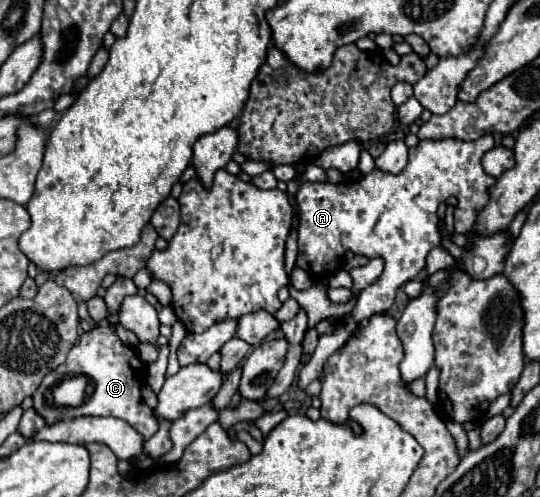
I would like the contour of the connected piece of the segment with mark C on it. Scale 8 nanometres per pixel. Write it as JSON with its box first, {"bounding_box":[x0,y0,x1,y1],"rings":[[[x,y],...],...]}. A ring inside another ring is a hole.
{"bounding_box":[32,326,158,440],"rings":[[[106,326],[94,328],[92,332],[84,332],[80,336],[78,344],[70,350],[68,360],[44,378],[44,382],[32,396],[32,400],[34,400],[32,408],[46,420],[46,424],[54,424],[58,420],[78,418],[78,416],[114,416],[114,418],[128,422],[132,428],[136,428],[144,436],[144,440],[148,440],[150,436],[154,436],[158,432],[158,420],[152,416],[152,410],[144,404],[142,394],[140,394],[140,388],[142,388],[140,382],[144,380],[144,370],[146,368],[140,362],[138,354],[132,348],[124,346],[110,328],[106,328]],[[64,376],[88,376],[94,384],[94,392],[78,408],[66,408],[66,406],[48,408],[46,406],[48,390],[56,382],[60,382]]]}

